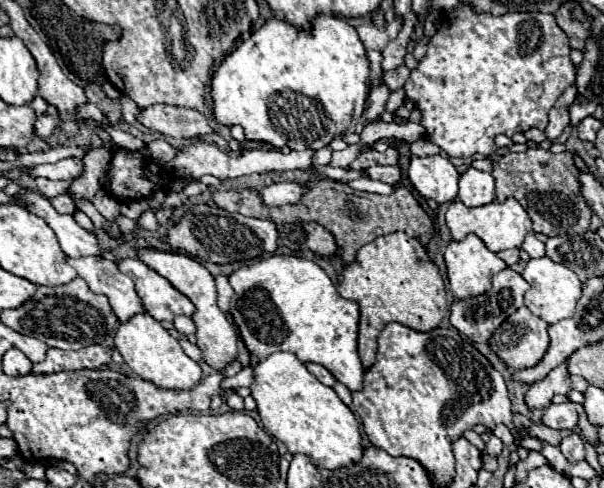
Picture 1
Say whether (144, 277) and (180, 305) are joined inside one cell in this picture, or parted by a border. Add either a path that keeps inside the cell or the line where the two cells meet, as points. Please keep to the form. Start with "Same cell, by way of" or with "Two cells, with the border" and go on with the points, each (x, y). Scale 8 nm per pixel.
Same cell, by way of (158, 297)

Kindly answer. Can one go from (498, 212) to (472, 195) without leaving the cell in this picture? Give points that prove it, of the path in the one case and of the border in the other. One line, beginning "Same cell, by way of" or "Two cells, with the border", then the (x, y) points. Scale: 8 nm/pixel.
Two cells, with the border (457, 199), (459, 201), (462, 201), (465, 205), (467, 205), (467, 207), (481, 207), (481, 205), (487, 205), (487, 203), (492, 203), (496, 200)

